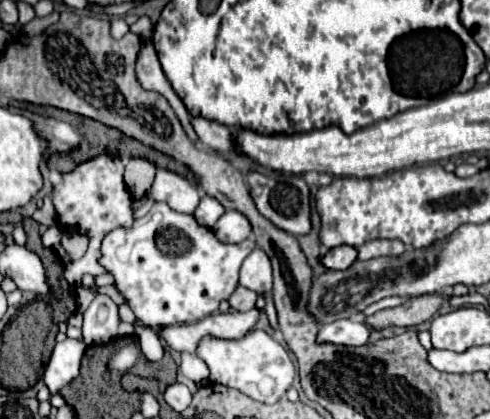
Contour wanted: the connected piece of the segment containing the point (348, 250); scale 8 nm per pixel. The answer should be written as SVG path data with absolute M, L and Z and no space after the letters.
M333 247L329 249L323 257L321 257L321 265L325 269L333 269L333 271L343 271L347 269L351 263L355 263L355 255L357 251L353 247Z

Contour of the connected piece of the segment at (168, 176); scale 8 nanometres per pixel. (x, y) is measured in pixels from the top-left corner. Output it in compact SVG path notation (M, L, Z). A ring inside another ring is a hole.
M157 169L155 183L151 187L151 197L155 201L167 203L171 209L181 213L193 213L199 205L199 189L185 177L171 173L167 169Z

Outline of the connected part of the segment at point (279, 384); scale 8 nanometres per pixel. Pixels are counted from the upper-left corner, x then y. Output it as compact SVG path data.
M251 329L241 339L217 339L205 335L195 349L195 355L203 359L211 371L211 383L221 383L235 387L261 403L275 403L285 395L293 383L293 363L283 345L279 345L269 333L261 329Z

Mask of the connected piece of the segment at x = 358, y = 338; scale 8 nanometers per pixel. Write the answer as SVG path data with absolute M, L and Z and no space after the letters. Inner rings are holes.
M339 319L327 325L321 325L319 341L335 345L365 345L371 335L371 327L361 319Z

